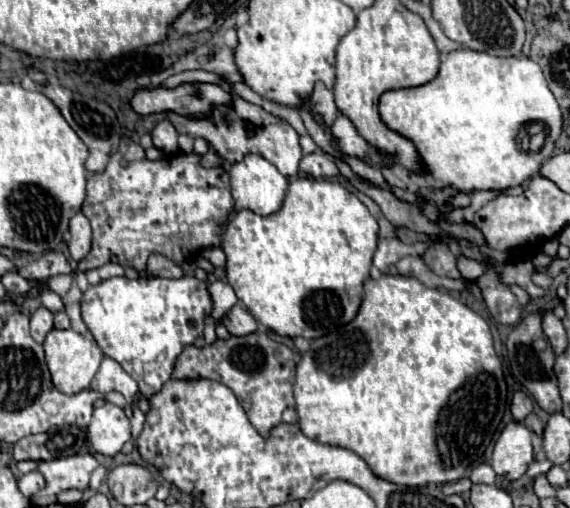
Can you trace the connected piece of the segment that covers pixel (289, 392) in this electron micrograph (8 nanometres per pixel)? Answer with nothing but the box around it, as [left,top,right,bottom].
[174,333,296,437]

